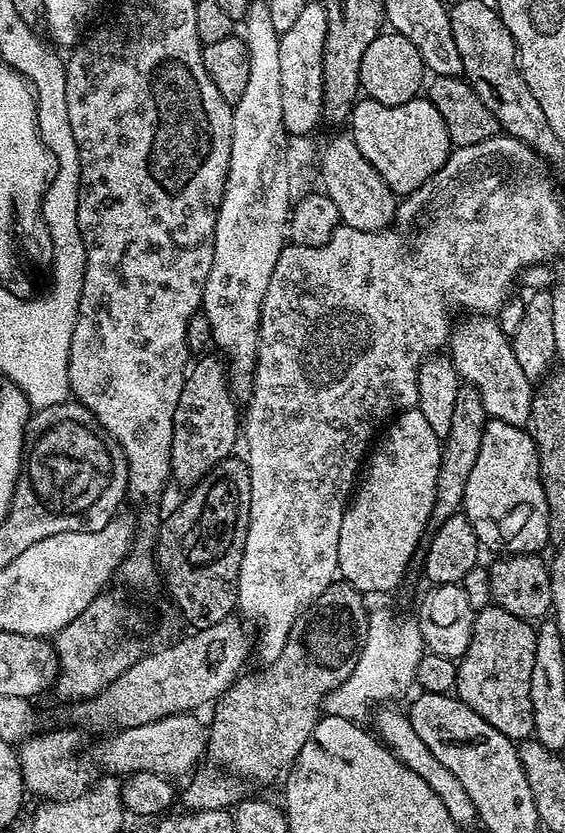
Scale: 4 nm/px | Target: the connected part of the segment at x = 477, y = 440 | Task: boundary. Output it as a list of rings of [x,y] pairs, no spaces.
[[[461,385],[453,407],[450,430],[441,445],[434,510],[431,511],[429,520],[433,527],[442,525],[447,518],[457,515],[461,511],[466,479],[469,477],[470,470],[473,469],[474,461],[478,456],[478,449],[481,446],[482,434],[485,432],[487,421],[488,417],[485,414],[485,407],[482,406],[480,392],[472,385]]]

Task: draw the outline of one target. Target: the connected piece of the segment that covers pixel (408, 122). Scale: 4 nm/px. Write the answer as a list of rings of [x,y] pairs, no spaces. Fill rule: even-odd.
[[[369,98],[357,99],[352,106],[351,124],[350,135],[358,150],[362,150],[362,158],[366,158],[366,162],[370,162],[370,166],[374,166],[378,174],[382,174],[386,186],[390,186],[390,190],[400,198],[408,196],[414,190],[418,190],[418,186],[426,183],[448,161],[448,154],[454,148],[442,114],[438,114],[432,101],[427,98],[415,98],[405,105],[398,106],[382,105]]]

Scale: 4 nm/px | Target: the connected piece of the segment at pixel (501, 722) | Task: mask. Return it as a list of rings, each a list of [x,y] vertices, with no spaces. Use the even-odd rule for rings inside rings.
[[[495,606],[486,607],[476,612],[476,621],[472,623],[472,637],[470,638],[470,646],[466,650],[466,654],[461,656],[456,669],[456,687],[455,695],[466,706],[470,706],[470,710],[474,710],[474,714],[478,714],[482,718],[486,718],[486,722],[490,722],[490,726],[494,726],[494,730],[498,730],[502,734],[506,734],[513,742],[529,739],[533,735],[532,727],[534,726],[534,714],[530,706],[530,673],[534,670],[534,646],[536,645],[536,628],[531,623],[522,618],[518,618],[514,614],[510,614],[510,610],[502,610]]]

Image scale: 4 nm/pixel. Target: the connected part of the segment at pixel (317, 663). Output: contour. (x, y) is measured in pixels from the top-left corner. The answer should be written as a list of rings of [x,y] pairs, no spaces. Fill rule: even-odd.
[[[333,582],[296,619],[290,630],[290,638],[286,638],[286,646],[282,646],[282,654],[278,654],[274,663],[261,667],[257,676],[241,675],[215,701],[216,713],[212,716],[212,728],[210,724],[208,732],[206,762],[195,769],[184,792],[182,788],[178,796],[178,804],[181,804],[184,812],[231,809],[240,801],[249,799],[255,784],[279,781],[287,773],[302,746],[306,746],[306,738],[310,738],[314,726],[319,722],[329,694],[339,684],[346,682],[346,678],[350,678],[358,662],[360,647],[368,636],[370,608],[364,605],[364,600],[365,593],[357,588],[343,582]]]

